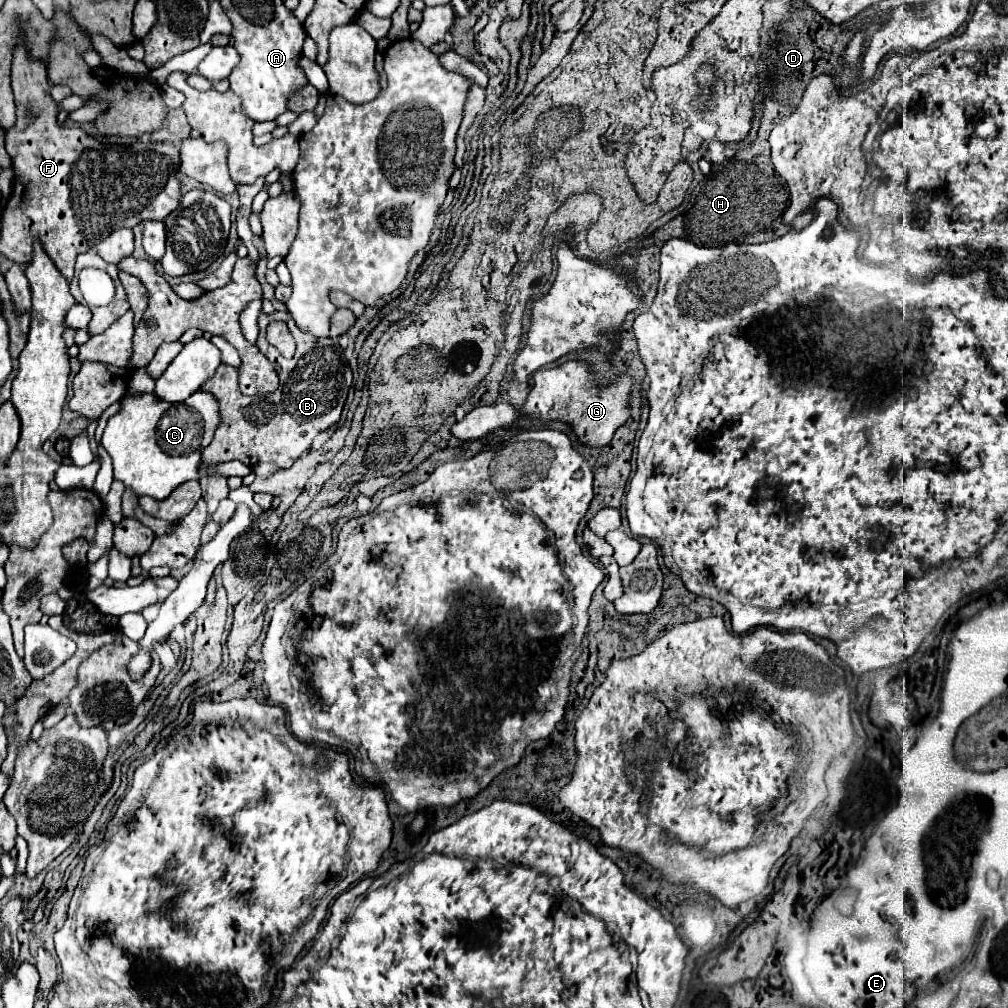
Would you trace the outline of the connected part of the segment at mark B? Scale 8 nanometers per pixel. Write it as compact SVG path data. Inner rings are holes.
M262 311L258 347L276 365L280 385L272 393L258 393L246 397L240 391L238 371L230 365L222 365L216 375L208 383L204 383L202 391L212 393L220 405L220 425L210 447L206 447L202 453L204 463L238 459L252 467L262 461L276 461L282 469L286 469L304 451L310 449L310 443L320 431L338 423L342 415L344 401L352 387L352 371L346 369L346 377L342 355L344 349L332 337L314 337L302 333L288 311L274 311L270 315ZM274 319L286 321L296 339L296 355L292 359L284 359L278 349L266 339L266 327Z

